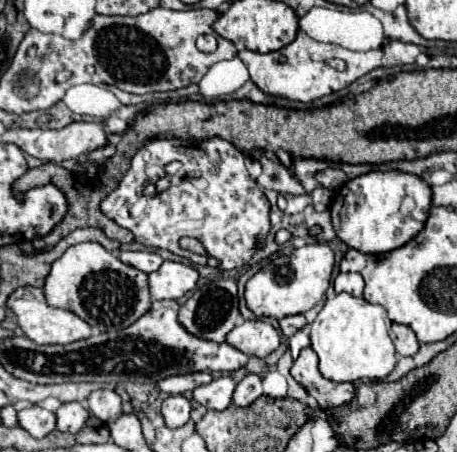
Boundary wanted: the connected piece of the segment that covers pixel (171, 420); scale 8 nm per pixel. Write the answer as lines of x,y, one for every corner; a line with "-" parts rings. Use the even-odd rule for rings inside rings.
181,394
169,396
161,406
161,414
165,418
167,428
183,426
189,420
189,412
191,412
191,402

